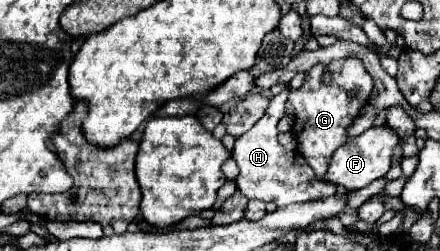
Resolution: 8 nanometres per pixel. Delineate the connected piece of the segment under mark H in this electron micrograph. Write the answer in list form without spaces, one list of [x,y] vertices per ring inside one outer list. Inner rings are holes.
[[[290,86],[284,88],[280,94],[276,94],[274,98],[270,98],[270,106],[268,106],[266,114],[254,124],[252,130],[248,130],[240,138],[236,138],[236,146],[232,150],[232,158],[240,170],[240,174],[236,178],[238,190],[246,198],[276,202],[276,206],[288,206],[288,204],[296,204],[296,202],[328,198],[328,196],[336,194],[336,186],[332,186],[330,182],[324,182],[324,180],[316,180],[308,162],[306,160],[302,162],[302,158],[296,156],[296,152],[284,150],[276,140],[276,136],[278,136],[276,124],[284,116],[284,106],[286,106],[288,94],[290,94]]]

